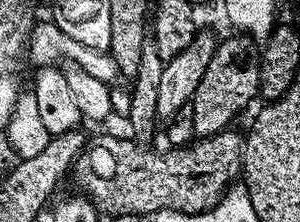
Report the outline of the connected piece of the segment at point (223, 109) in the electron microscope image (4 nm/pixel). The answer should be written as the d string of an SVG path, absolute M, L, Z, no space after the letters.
M243 34L231 35L217 43L210 58L210 66L206 66L206 74L202 74L202 82L198 82L198 90L194 90L190 101L194 130L200 138L225 131L231 125L228 123L260 95L260 53L257 41Z

